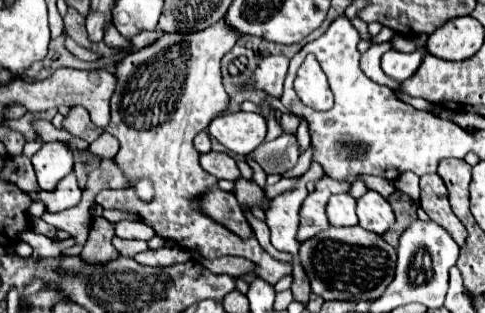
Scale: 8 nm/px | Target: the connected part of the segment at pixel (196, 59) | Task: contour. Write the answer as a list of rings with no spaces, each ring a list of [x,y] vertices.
[[[219,20],[217,24],[209,26],[207,30],[201,30],[201,32],[189,34],[189,36],[163,34],[163,38],[157,44],[147,46],[143,50],[135,50],[135,52],[127,54],[117,64],[117,88],[115,88],[115,94],[111,98],[111,122],[109,122],[107,128],[97,128],[95,124],[91,124],[89,112],[81,106],[73,106],[69,110],[69,114],[63,120],[63,128],[71,136],[77,136],[77,138],[85,140],[87,144],[91,144],[103,132],[109,132],[111,136],[115,136],[121,142],[121,150],[119,150],[115,162],[125,172],[125,176],[131,180],[131,184],[135,184],[141,176],[147,176],[155,186],[155,200],[151,204],[143,204],[143,208],[135,208],[135,190],[133,190],[133,186],[127,188],[127,190],[103,190],[103,192],[99,192],[99,196],[97,196],[99,206],[103,206],[105,210],[115,208],[115,210],[135,214],[135,220],[143,220],[145,224],[151,224],[151,228],[155,230],[157,236],[173,240],[183,250],[199,252],[203,258],[213,260],[213,258],[227,256],[227,254],[247,258],[255,264],[255,270],[243,274],[241,278],[247,284],[251,284],[253,278],[263,278],[265,282],[275,286],[277,280],[291,274],[291,264],[289,262],[279,262],[279,260],[271,258],[259,246],[257,238],[243,240],[243,238],[235,236],[231,230],[217,224],[215,220],[211,220],[209,216],[205,216],[203,212],[199,212],[193,206],[193,202],[197,198],[201,198],[203,194],[207,194],[211,188],[217,186],[217,178],[207,174],[201,168],[199,152],[193,148],[193,138],[199,132],[203,132],[209,126],[209,122],[229,106],[229,96],[227,96],[227,92],[221,84],[221,58],[235,46],[237,40],[239,40],[239,34],[231,32],[231,28],[227,28],[225,20]]]

